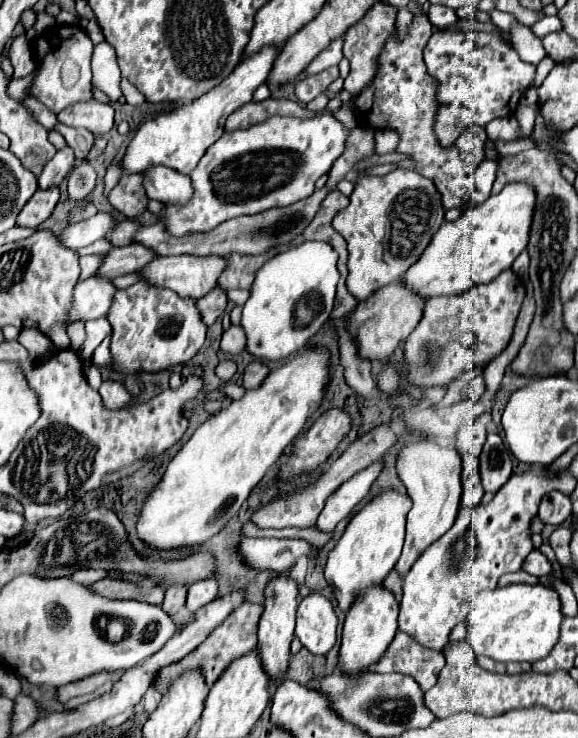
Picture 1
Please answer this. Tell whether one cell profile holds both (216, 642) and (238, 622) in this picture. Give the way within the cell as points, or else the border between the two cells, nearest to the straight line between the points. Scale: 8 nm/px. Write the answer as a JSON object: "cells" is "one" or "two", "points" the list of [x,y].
{"cells":"one","points":[[228,633]]}

